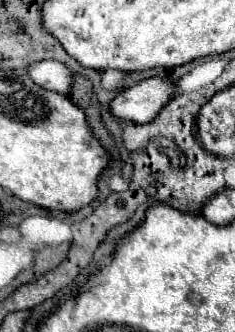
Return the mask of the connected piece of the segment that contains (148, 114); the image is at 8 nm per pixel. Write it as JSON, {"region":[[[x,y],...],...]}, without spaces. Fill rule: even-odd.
{"region":[[[163,78],[141,80],[129,90],[117,94],[109,104],[111,114],[117,120],[127,120],[133,124],[151,122],[159,110],[169,102],[173,84]]]}

